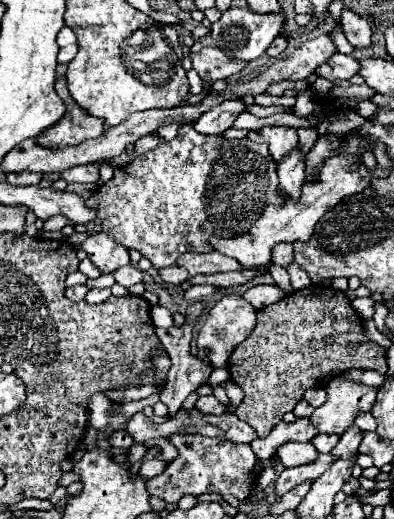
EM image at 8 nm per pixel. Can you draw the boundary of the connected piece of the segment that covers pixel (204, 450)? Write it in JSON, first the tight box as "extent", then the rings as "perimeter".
{"extent":[148,435,258,503],"perimeter":[[[172,435],[170,443],[178,449],[178,457],[166,467],[166,471],[148,481],[148,491],[166,503],[178,503],[182,495],[204,493],[232,493],[238,499],[250,497],[256,487],[254,465],[258,457],[250,445],[236,445],[220,437],[204,435]]]}

